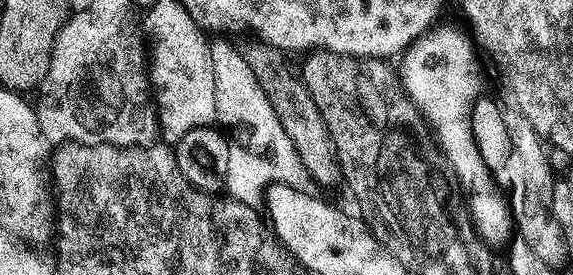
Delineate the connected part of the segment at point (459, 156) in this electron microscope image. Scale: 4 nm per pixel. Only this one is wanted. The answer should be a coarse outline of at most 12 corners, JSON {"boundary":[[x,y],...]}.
{"boundary":[[435,25],[396,67],[411,108],[496,249],[512,210],[474,143],[476,43]]}

